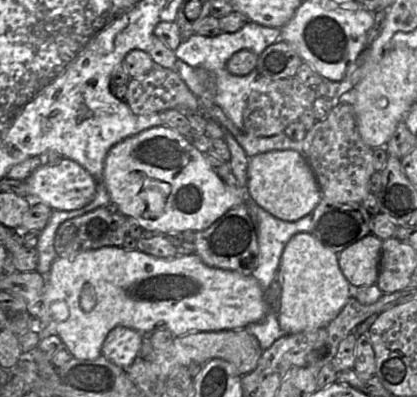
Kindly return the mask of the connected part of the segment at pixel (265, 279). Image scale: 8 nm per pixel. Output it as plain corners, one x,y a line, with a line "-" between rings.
247,197
248,209
255,211
258,219
258,265
252,276
266,293
277,278
281,256
286,244
298,233
312,233
313,216
308,214
298,221
280,220

